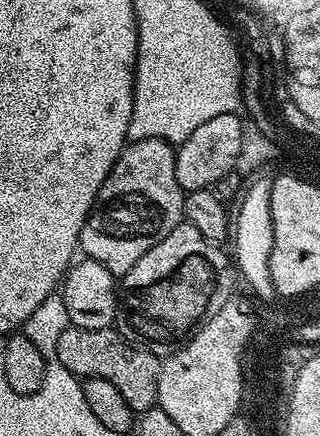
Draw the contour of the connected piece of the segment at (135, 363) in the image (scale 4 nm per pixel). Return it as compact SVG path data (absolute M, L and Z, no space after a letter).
M68 324L57 339L57 359L61 359L61 367L68 369L75 377L96 377L113 383L113 387L117 387L117 392L136 415L142 415L146 409L156 408L160 358L147 349L131 344L114 328L82 329Z

